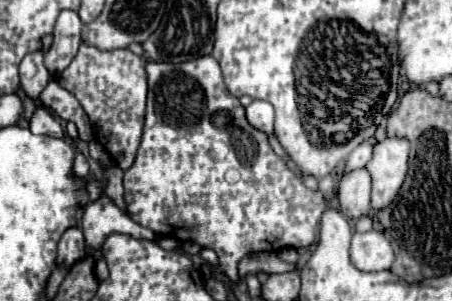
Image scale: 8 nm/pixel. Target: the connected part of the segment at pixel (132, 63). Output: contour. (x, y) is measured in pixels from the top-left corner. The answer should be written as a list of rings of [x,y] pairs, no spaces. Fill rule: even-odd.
[[[81,45],[79,53],[73,57],[71,67],[67,67],[57,83],[71,91],[85,113],[89,115],[95,127],[95,139],[111,151],[111,157],[117,161],[121,169],[129,169],[135,161],[135,153],[141,143],[143,133],[143,117],[145,117],[145,97],[147,97],[147,75],[145,75],[145,59],[137,57],[129,49],[115,51],[99,51],[89,45]],[[111,135],[111,149],[109,149]]]

